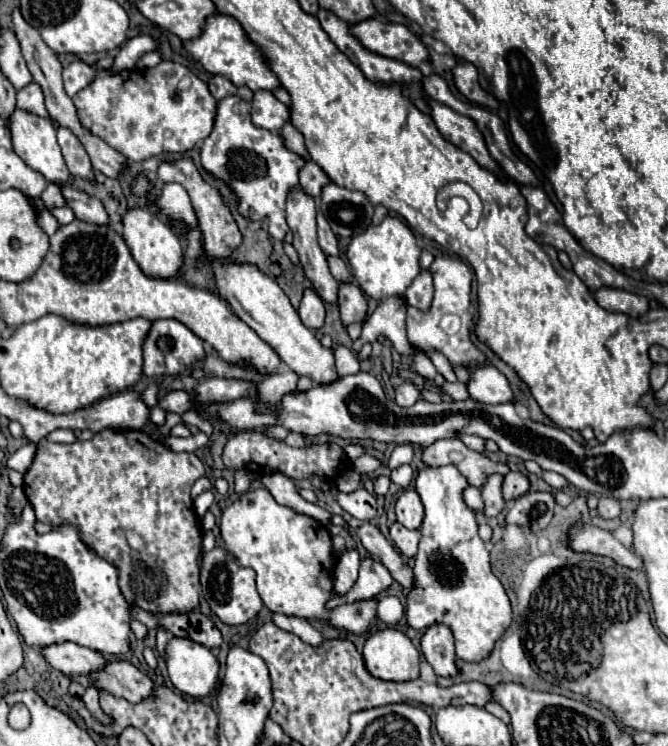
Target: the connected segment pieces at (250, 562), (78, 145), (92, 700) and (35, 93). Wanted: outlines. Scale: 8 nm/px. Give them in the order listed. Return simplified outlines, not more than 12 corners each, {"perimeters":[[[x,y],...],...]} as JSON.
{"perimeters":[[[269,489],[221,511],[225,551],[273,613],[377,625],[377,599],[327,609],[339,561],[323,523]],[[57,129],[65,163],[73,177],[95,185],[93,165],[79,137]],[[87,687],[82,700],[99,723],[107,725],[112,719],[99,707],[99,690]],[[37,83],[17,93],[17,109],[47,117],[43,91]]]}

